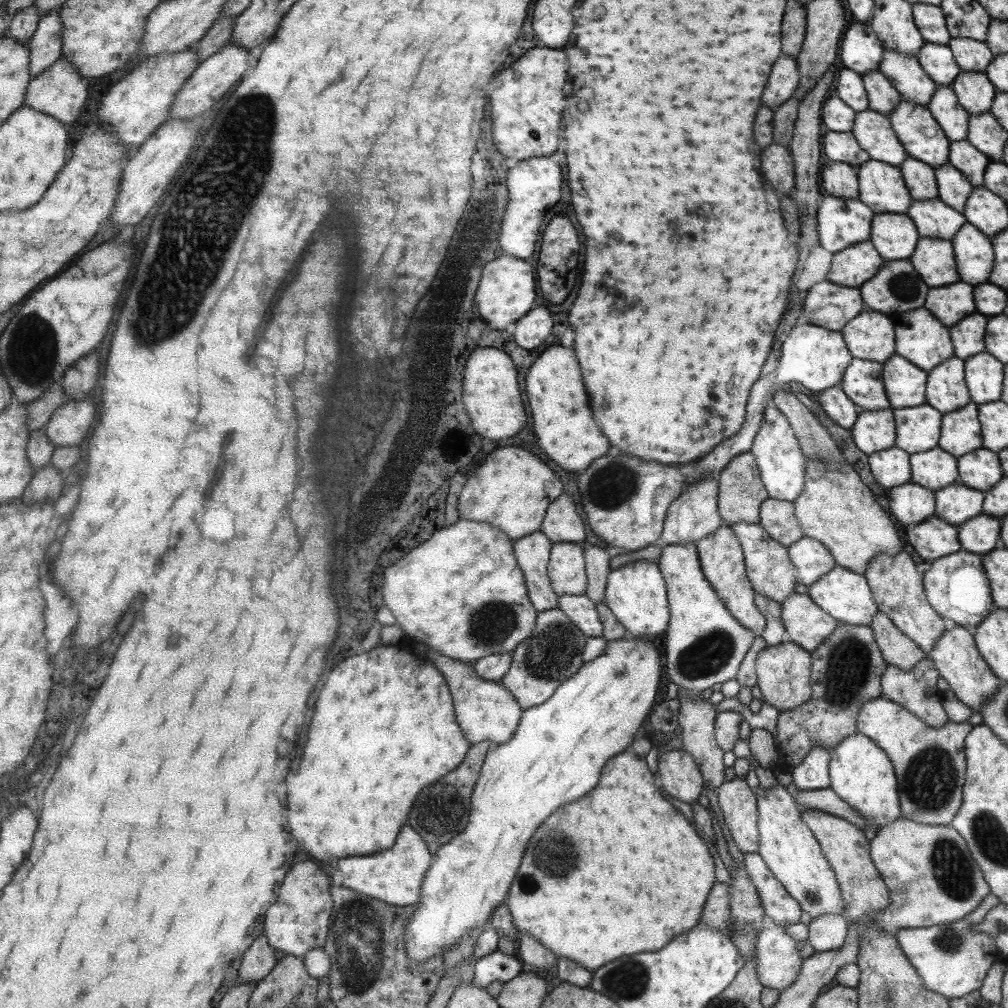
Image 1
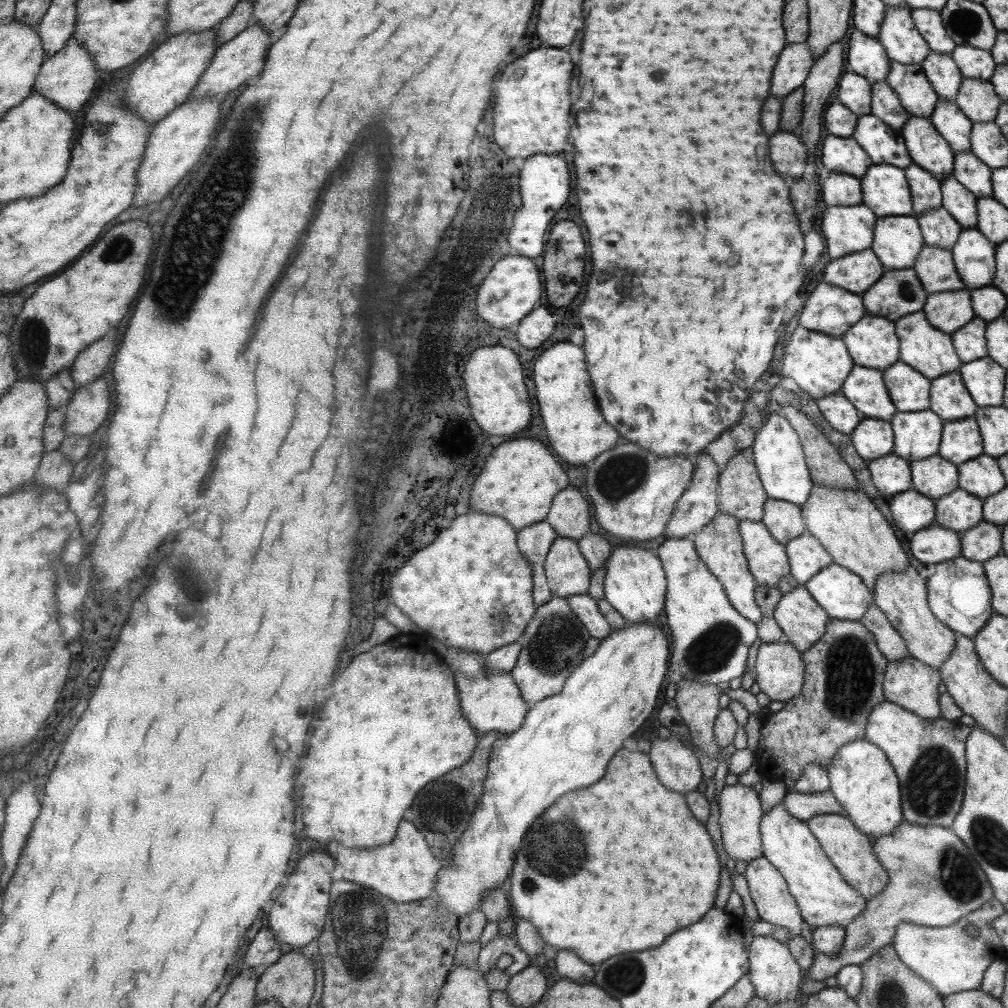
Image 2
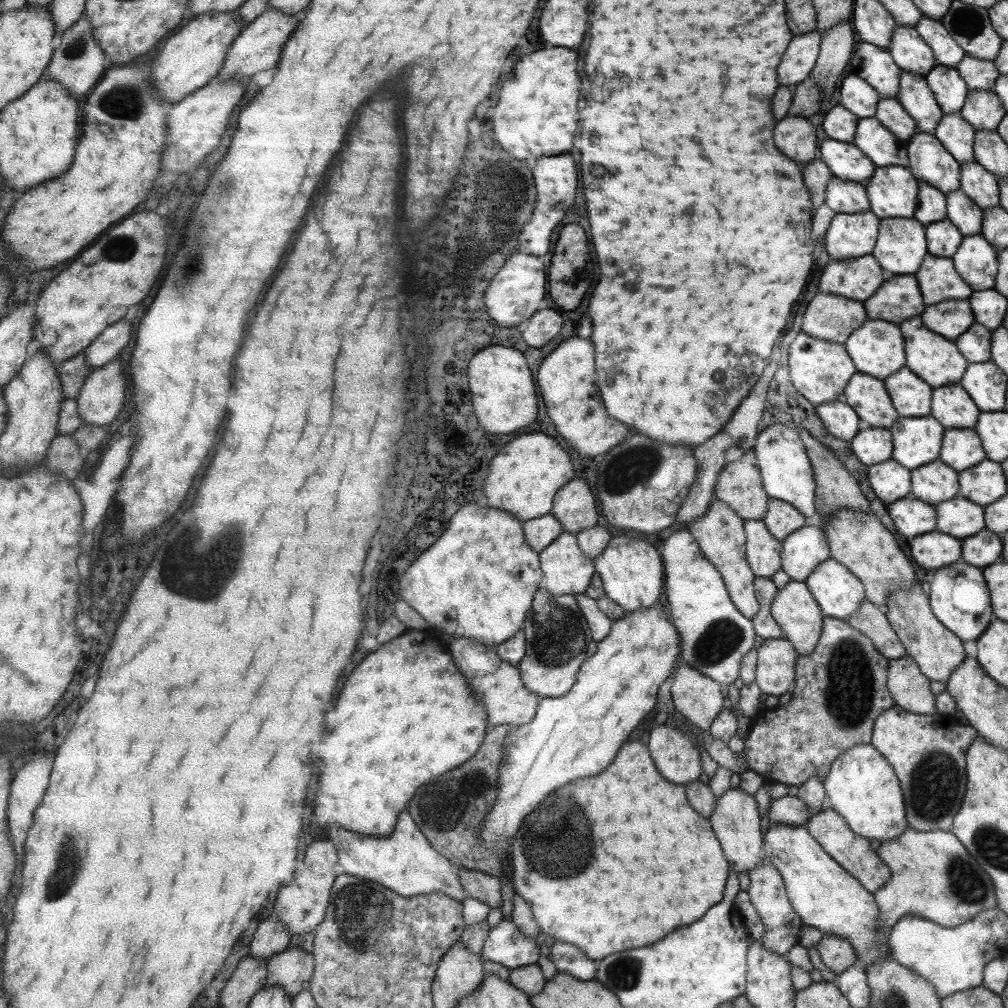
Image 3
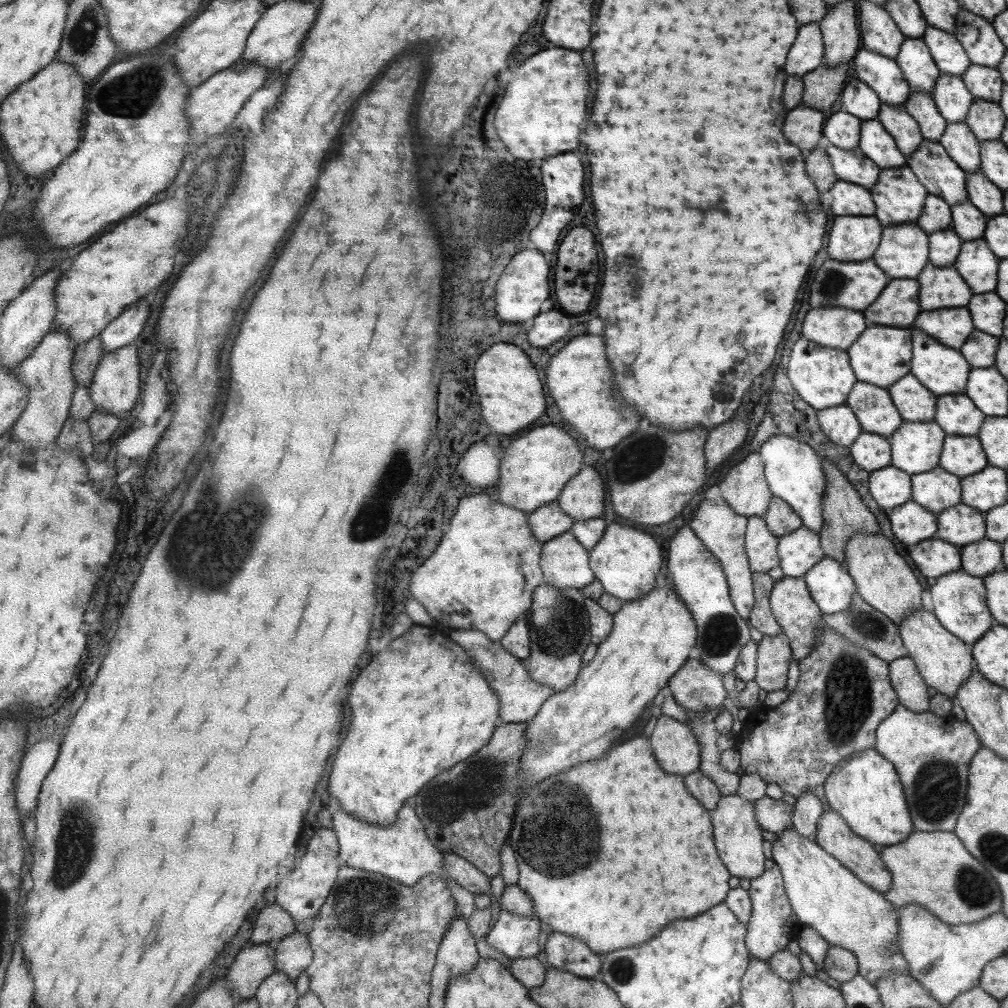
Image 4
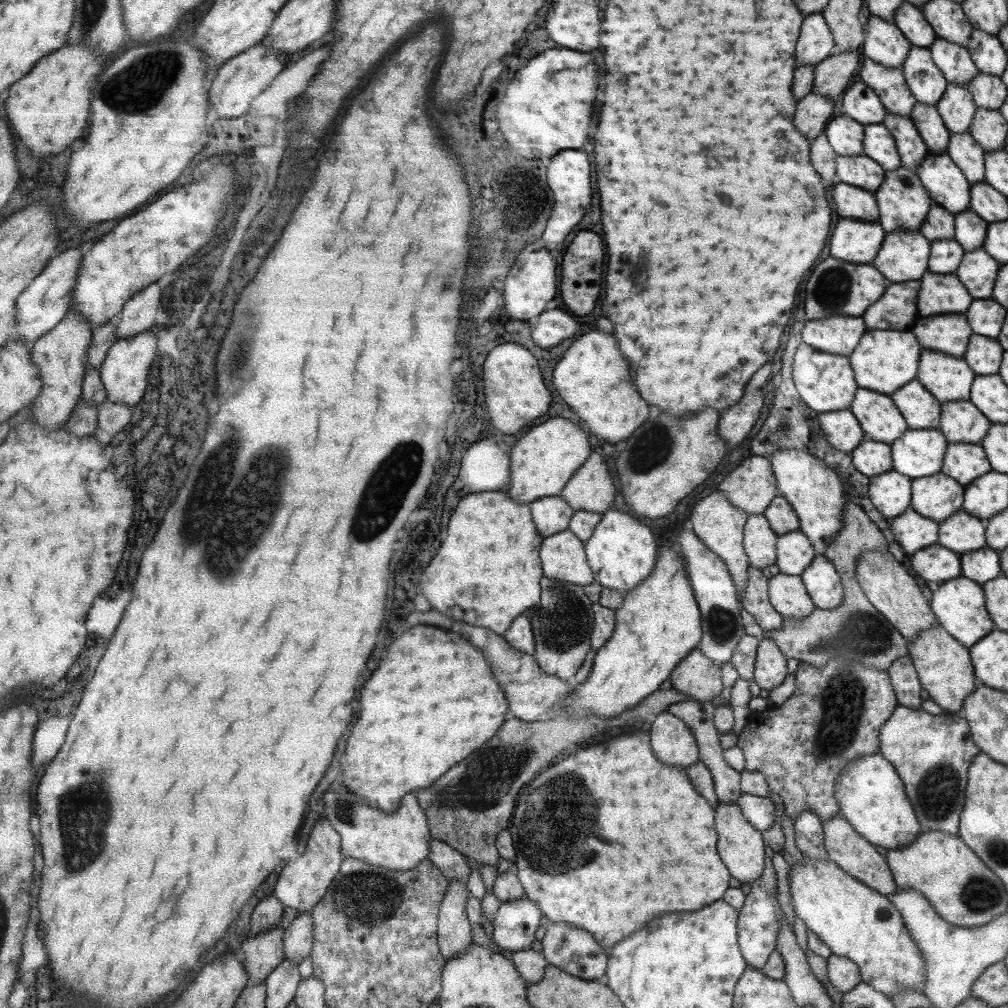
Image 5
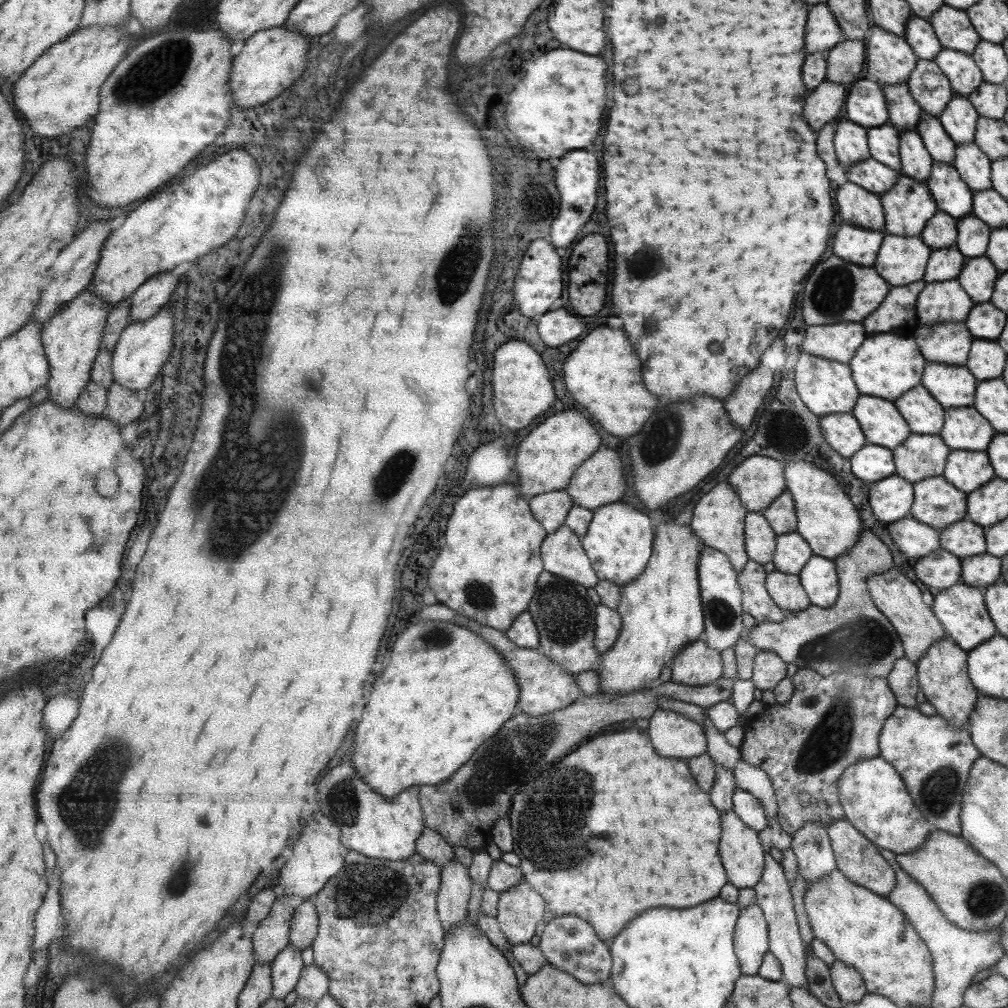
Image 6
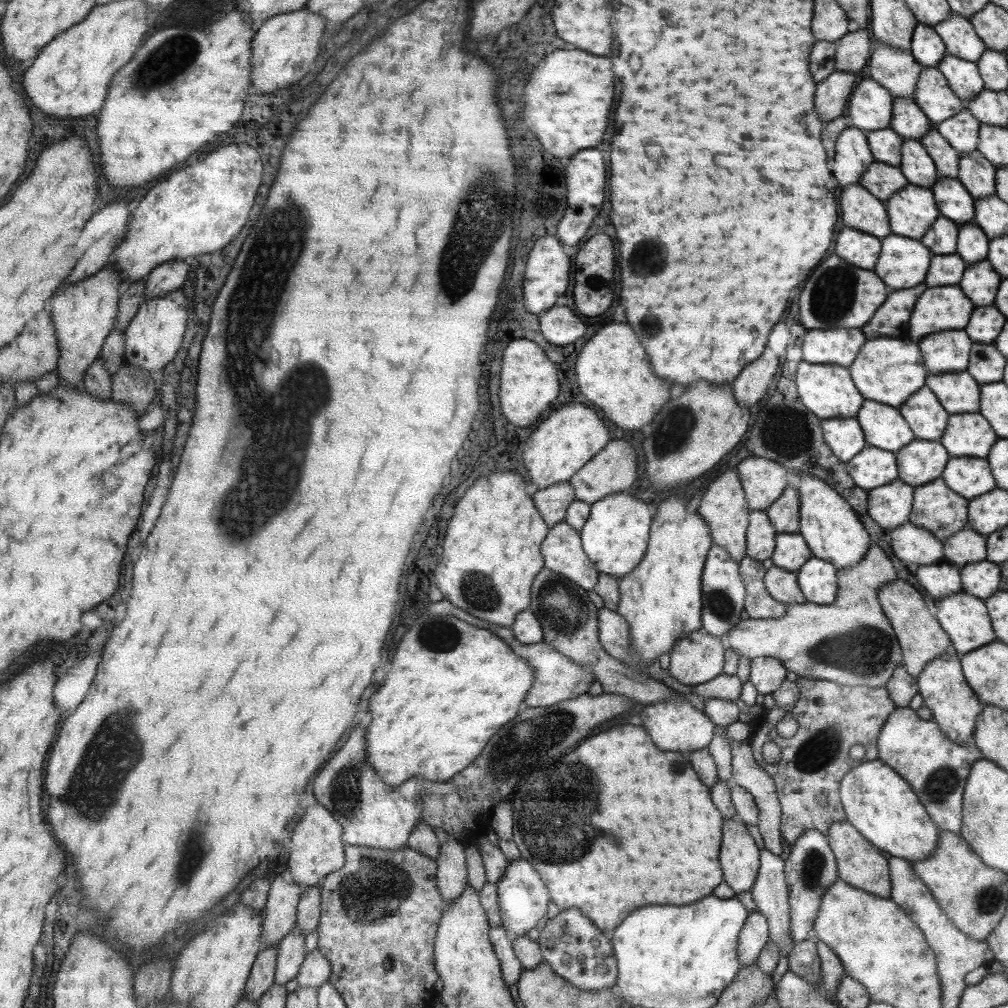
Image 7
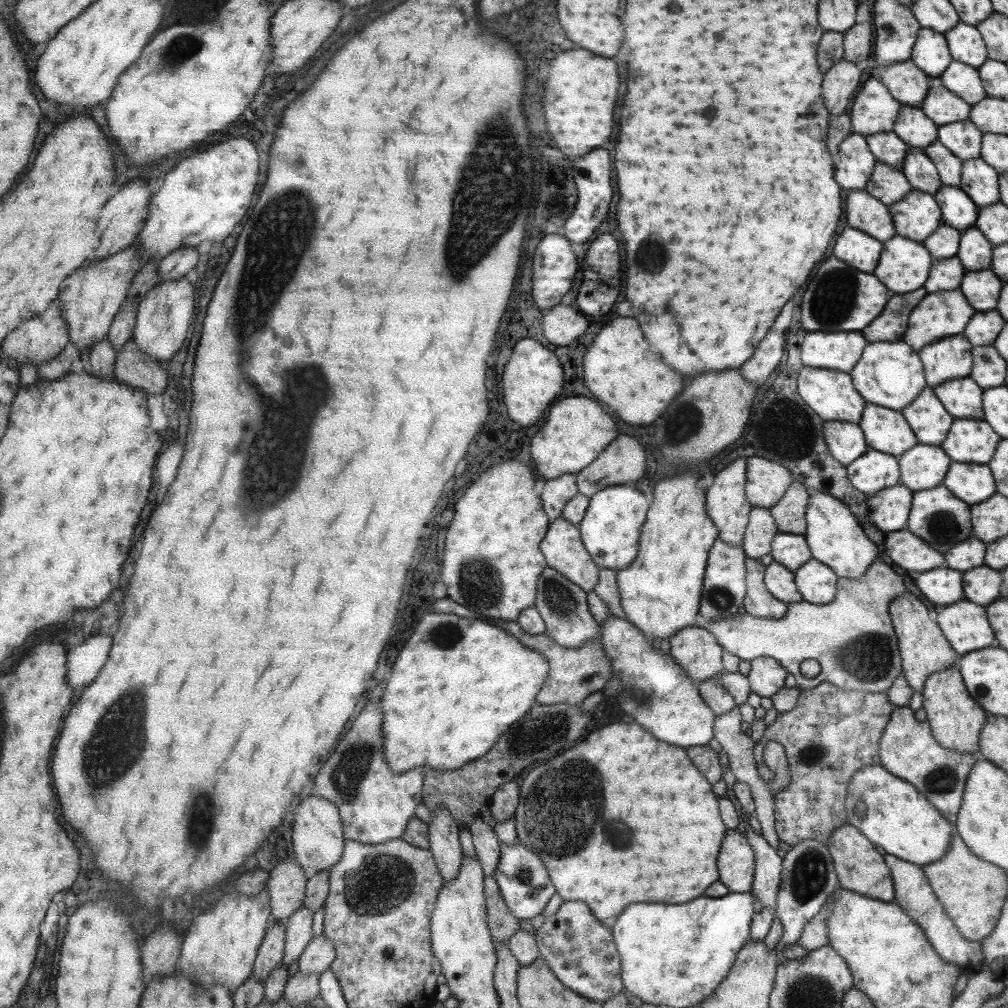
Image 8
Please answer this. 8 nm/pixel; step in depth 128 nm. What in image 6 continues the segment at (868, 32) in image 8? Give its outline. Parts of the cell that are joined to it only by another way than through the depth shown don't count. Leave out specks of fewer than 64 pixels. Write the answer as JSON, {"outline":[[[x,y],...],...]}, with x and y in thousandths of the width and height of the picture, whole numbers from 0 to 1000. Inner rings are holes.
{"outline":[[[838,40],[819,53],[819,56],[821,65],[818,80],[842,84],[845,80],[850,80],[851,74],[857,67],[860,48],[857,41]]]}

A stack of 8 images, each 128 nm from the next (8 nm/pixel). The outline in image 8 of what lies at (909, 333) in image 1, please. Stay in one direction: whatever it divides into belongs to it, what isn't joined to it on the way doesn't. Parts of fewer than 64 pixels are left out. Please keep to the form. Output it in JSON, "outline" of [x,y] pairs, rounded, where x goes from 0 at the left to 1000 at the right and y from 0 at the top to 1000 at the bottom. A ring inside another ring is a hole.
{"outline":[[[965,375],[938,378],[926,385],[938,406],[947,416],[976,417],[975,384]]]}

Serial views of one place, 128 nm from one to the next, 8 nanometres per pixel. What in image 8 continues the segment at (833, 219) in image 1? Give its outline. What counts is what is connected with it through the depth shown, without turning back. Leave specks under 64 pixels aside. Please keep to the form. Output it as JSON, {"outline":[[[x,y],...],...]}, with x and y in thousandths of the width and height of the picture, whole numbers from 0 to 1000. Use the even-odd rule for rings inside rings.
{"outline":[[[839,224],[839,228],[829,238],[825,252],[835,260],[849,265],[849,268],[863,272],[871,264],[873,250],[876,250],[876,241],[872,237],[865,236],[858,229]]]}

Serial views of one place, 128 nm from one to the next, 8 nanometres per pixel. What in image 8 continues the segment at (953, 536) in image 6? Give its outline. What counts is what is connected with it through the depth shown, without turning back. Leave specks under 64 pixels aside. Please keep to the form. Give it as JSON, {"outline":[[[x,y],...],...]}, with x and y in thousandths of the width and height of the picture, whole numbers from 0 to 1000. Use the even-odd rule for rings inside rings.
{"outline":[[[962,532],[938,551],[938,562],[953,568],[960,567],[976,560],[976,548],[979,548],[976,537]]]}

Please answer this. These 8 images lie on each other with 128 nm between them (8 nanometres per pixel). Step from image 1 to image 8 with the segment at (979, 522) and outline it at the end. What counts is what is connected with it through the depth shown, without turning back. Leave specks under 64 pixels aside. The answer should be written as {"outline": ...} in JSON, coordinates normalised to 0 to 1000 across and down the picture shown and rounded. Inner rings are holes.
{"outline":[[[972,562],[956,567],[958,594],[977,602],[991,595],[994,571],[993,567],[988,567],[980,562]]]}

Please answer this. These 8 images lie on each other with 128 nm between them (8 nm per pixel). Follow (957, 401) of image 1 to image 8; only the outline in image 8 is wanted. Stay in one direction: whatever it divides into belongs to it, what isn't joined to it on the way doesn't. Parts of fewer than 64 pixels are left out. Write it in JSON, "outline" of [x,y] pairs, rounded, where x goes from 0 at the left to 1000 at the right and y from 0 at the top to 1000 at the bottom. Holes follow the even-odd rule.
{"outline":[[[951,415],[934,442],[948,458],[980,461],[986,456],[993,437],[977,417]]]}

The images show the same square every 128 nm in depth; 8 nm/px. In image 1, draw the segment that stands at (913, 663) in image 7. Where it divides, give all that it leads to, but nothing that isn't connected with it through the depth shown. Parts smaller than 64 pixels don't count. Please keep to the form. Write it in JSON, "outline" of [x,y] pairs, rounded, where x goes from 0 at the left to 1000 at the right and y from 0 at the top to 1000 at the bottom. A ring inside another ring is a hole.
{"outline":[[[801,455],[800,471],[799,485],[786,499],[790,514],[798,530],[816,539],[832,562],[856,570],[873,550],[890,552],[895,548],[887,518],[841,458],[817,459],[815,455]]]}

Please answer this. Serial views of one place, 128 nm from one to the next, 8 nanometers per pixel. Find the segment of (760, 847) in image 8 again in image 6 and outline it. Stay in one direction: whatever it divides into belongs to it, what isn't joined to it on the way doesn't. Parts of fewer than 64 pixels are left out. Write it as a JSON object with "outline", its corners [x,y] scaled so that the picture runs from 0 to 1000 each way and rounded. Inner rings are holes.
{"outline":[[[764,846],[761,847],[761,858],[758,859],[756,873],[748,879],[748,883],[750,884],[750,897],[758,904],[763,923],[763,943],[774,953],[781,978],[802,981],[799,937],[796,937],[796,931],[792,925],[784,879],[780,875],[776,859]]]}

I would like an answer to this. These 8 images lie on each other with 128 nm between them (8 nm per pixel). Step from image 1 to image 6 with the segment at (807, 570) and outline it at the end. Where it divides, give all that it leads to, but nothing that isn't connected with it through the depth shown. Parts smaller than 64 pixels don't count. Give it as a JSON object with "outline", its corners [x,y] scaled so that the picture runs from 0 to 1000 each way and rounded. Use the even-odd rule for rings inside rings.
{"outline":[[[792,527],[772,532],[768,553],[770,566],[793,570],[807,553],[804,539]]]}

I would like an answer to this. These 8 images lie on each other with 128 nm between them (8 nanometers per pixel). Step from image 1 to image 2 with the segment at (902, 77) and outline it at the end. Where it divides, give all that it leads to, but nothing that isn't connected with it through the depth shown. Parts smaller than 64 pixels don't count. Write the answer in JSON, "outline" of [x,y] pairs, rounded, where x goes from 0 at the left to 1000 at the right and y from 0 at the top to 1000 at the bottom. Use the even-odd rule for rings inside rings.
{"outline":[[[884,61],[884,72],[879,82],[892,94],[901,113],[923,117],[932,105],[932,93],[920,78],[916,65]]]}

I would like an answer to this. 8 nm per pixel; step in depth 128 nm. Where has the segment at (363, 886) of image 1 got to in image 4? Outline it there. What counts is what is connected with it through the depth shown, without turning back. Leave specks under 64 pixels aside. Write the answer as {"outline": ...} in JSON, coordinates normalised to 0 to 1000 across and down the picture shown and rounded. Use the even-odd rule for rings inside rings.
{"outline":[[[400,798],[396,804],[395,813],[387,819],[373,819],[372,816],[361,815],[357,812],[347,812],[339,804],[331,808],[329,817],[331,817],[329,821],[333,823],[333,827],[337,827],[335,829],[337,831],[337,851],[341,852],[343,858],[365,863],[365,865],[373,865],[373,867],[381,867],[389,871],[391,875],[399,875],[401,879],[415,877],[417,871],[423,867],[435,867],[437,871],[442,872],[445,876],[451,894],[454,896],[454,903],[460,911],[466,911],[466,908],[474,901],[471,887],[460,883],[456,876],[442,866],[442,859],[440,859],[442,851],[425,831],[423,820],[409,798]]]}

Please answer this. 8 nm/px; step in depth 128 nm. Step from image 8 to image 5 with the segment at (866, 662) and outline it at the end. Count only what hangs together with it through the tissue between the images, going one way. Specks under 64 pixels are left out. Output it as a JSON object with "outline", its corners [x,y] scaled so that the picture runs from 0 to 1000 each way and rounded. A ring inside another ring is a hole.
{"outline":[[[839,486],[838,490],[840,501],[836,510],[836,525],[829,530],[829,536],[821,541],[819,549],[816,550],[828,560],[829,565],[835,571],[839,586],[835,599],[825,605],[809,603],[804,611],[794,615],[782,613],[775,625],[762,627],[759,632],[764,632],[771,638],[782,653],[790,653],[811,662],[819,660],[821,655],[833,652],[879,666],[889,655],[903,648],[900,633],[892,629],[880,613],[865,601],[852,577],[849,563],[856,548],[878,550],[884,541],[856,504],[844,499],[844,493],[840,491]]]}

